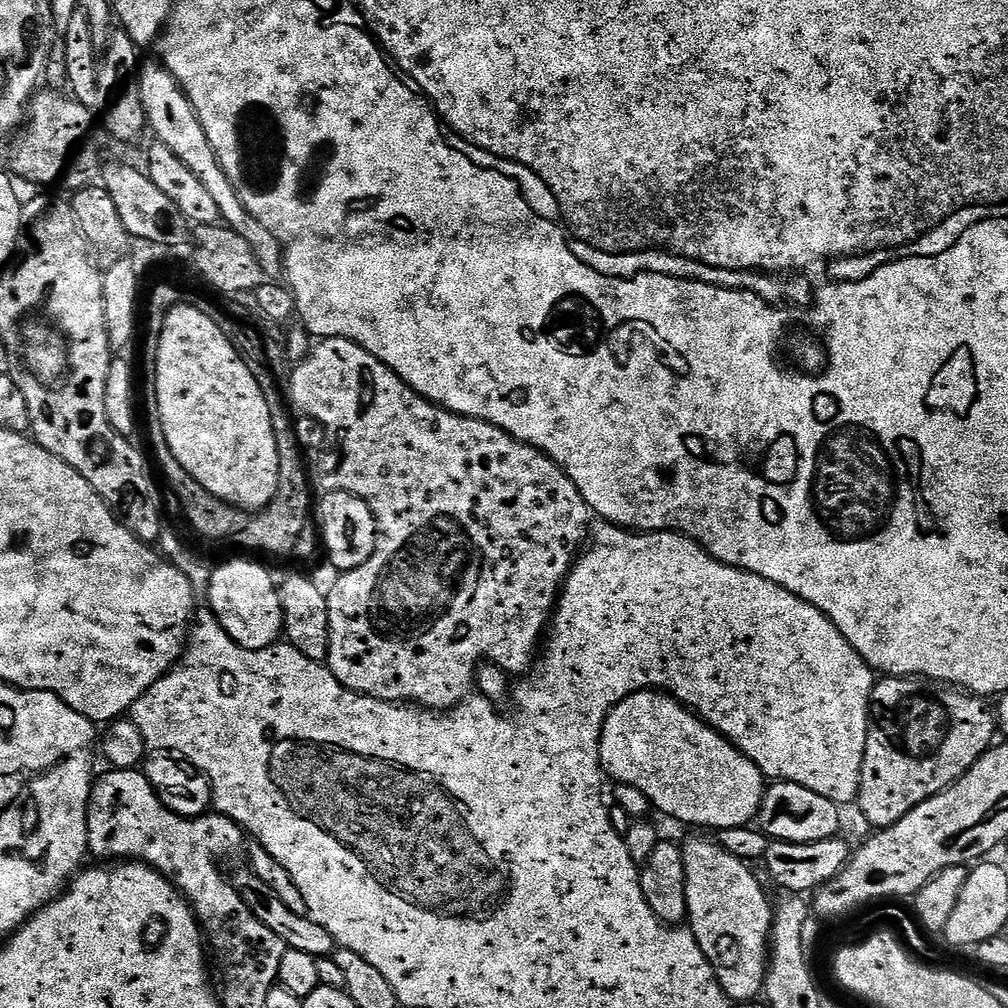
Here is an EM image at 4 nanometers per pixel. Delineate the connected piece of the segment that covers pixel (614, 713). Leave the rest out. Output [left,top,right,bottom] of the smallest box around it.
[600,690,766,830]

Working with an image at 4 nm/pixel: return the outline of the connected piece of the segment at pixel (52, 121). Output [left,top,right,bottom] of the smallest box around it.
[11,91,96,190]

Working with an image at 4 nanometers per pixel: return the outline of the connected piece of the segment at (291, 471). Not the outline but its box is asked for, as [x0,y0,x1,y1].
[234,464,314,556]

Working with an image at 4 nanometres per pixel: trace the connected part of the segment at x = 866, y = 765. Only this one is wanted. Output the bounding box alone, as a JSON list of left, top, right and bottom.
[860,676,998,829]

